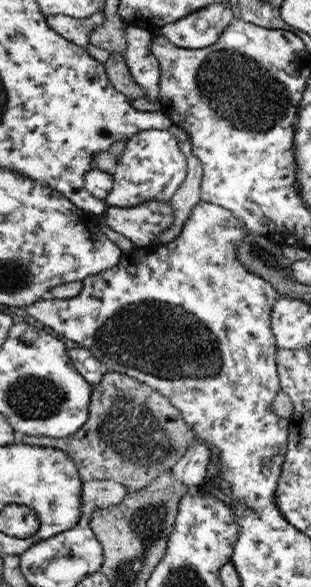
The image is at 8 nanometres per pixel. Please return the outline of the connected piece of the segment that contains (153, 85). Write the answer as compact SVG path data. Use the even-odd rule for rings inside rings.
M129 26L127 30L126 65L134 81L145 89L145 97L156 102L160 98L161 68L152 54L151 43L155 36L146 28Z

